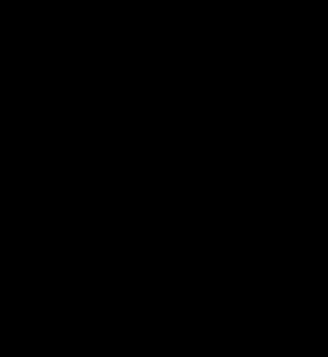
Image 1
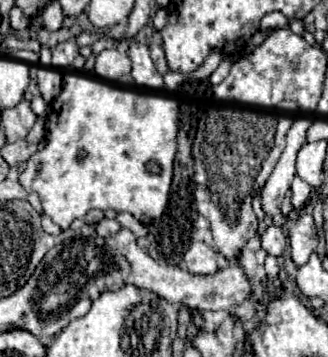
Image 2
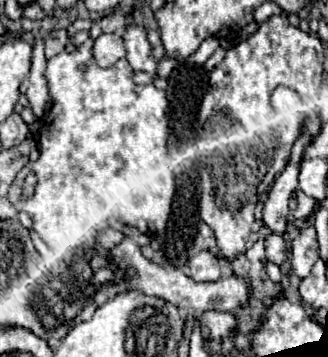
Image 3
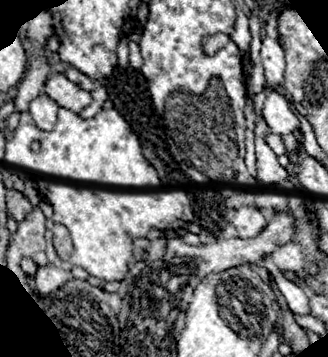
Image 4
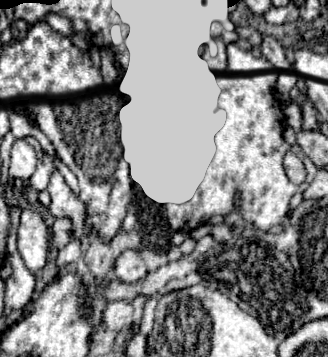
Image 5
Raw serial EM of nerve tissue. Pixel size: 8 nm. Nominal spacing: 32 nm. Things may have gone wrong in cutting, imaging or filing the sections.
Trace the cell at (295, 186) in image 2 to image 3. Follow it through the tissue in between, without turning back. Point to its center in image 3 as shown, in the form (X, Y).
(305, 205)

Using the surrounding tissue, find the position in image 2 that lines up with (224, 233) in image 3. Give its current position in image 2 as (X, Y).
(220, 225)

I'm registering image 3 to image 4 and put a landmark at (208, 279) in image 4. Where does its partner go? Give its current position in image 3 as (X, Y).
(134, 294)

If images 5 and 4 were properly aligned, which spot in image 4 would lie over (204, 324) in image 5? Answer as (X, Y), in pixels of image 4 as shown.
(225, 310)

